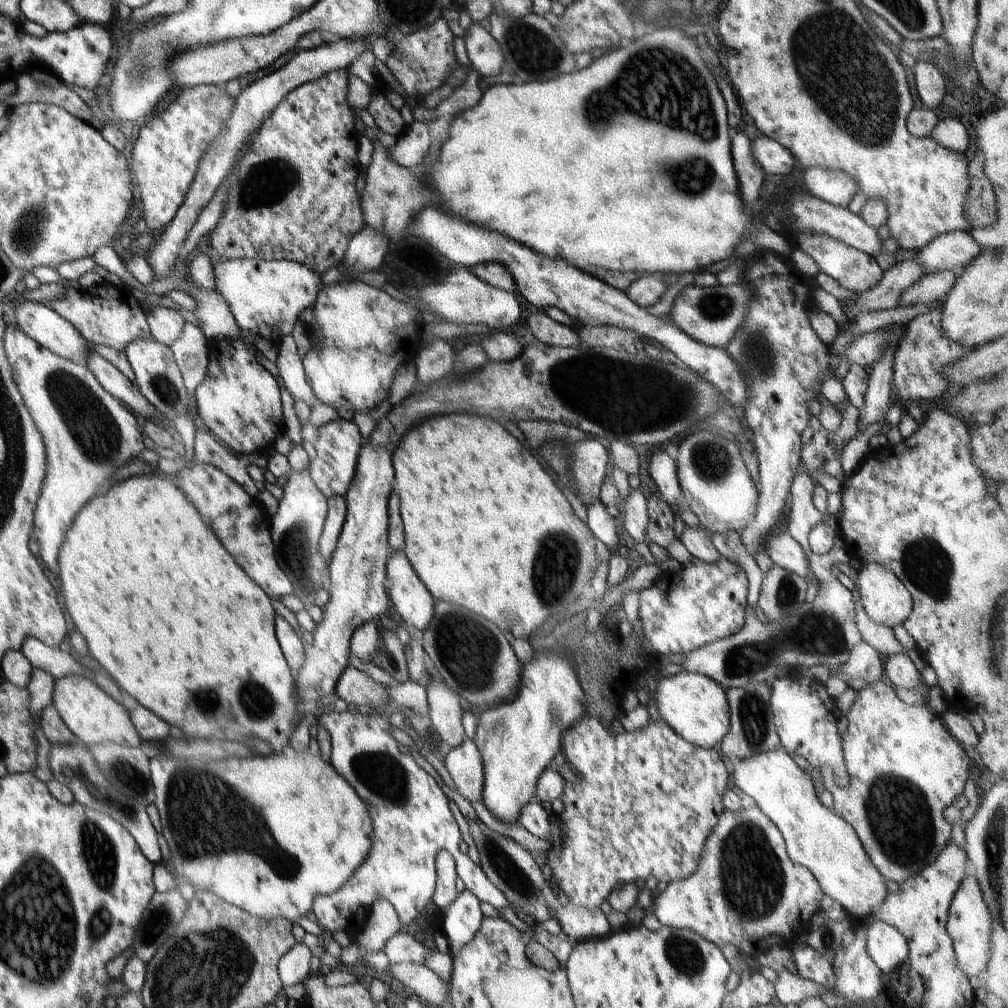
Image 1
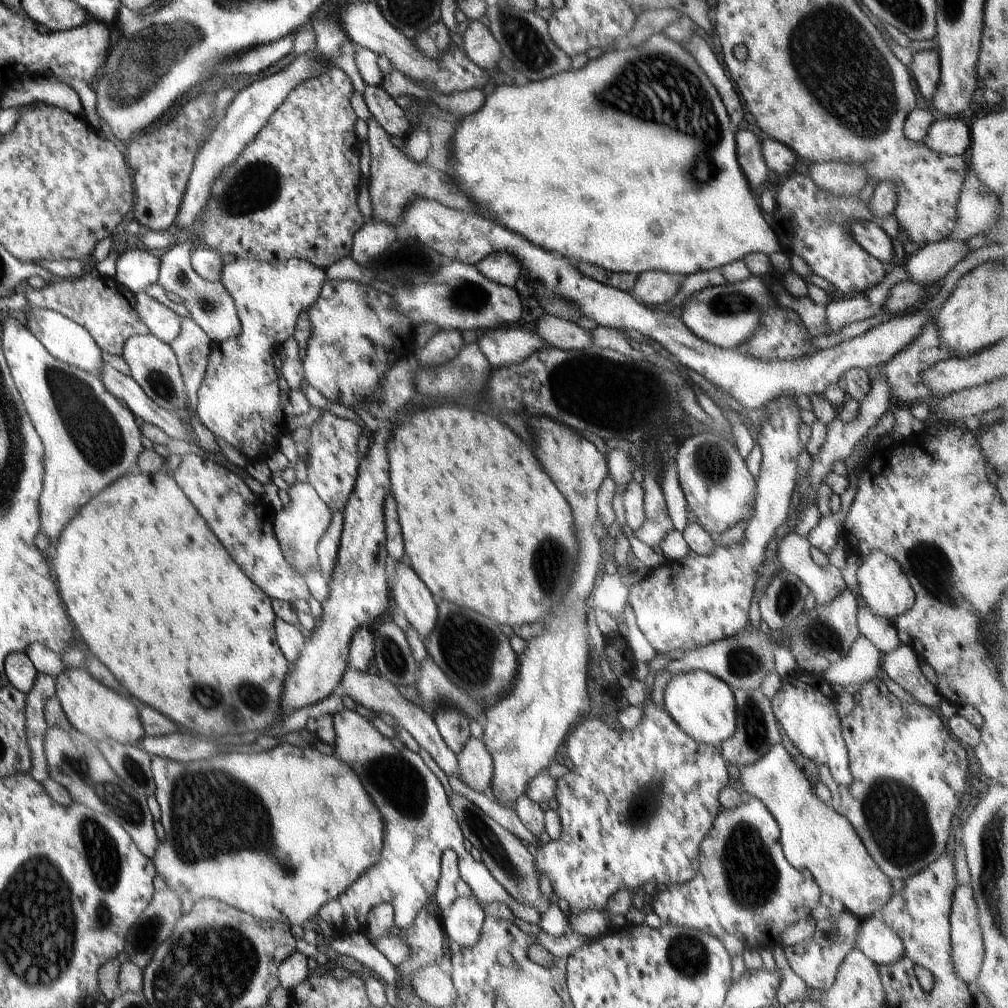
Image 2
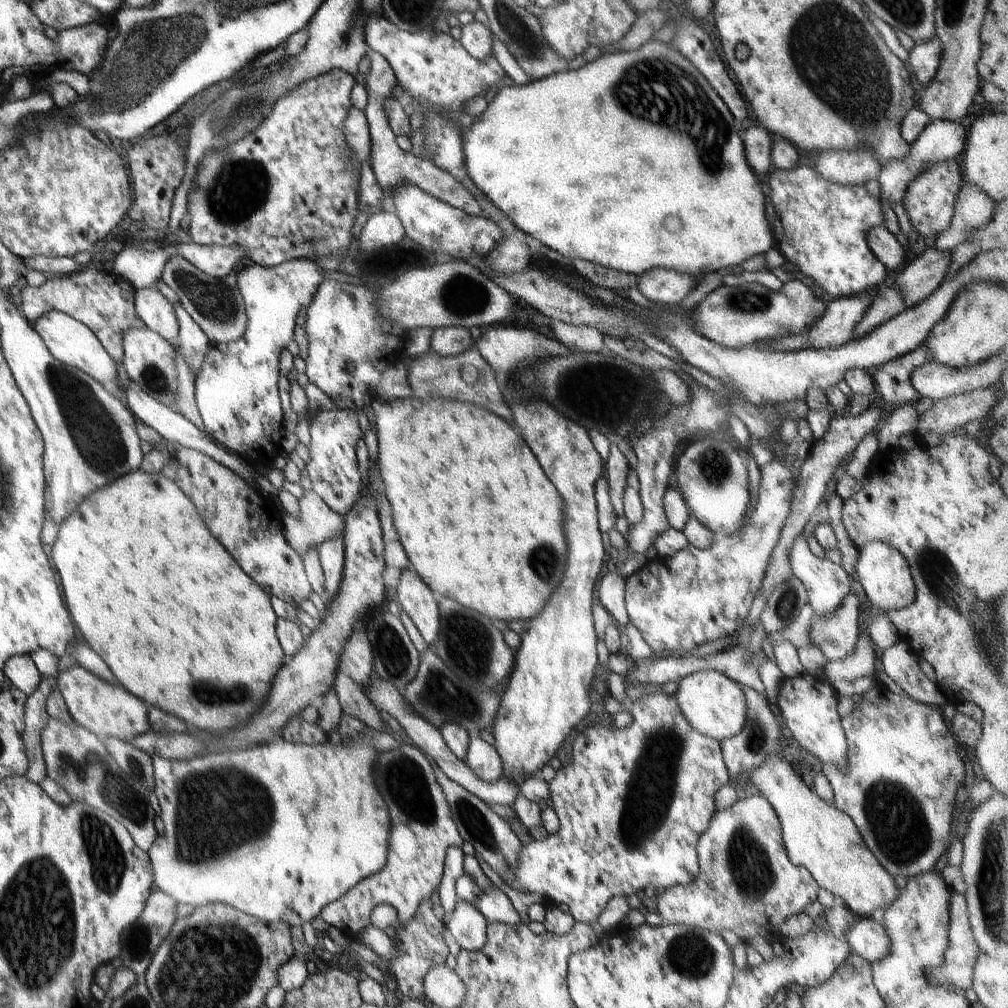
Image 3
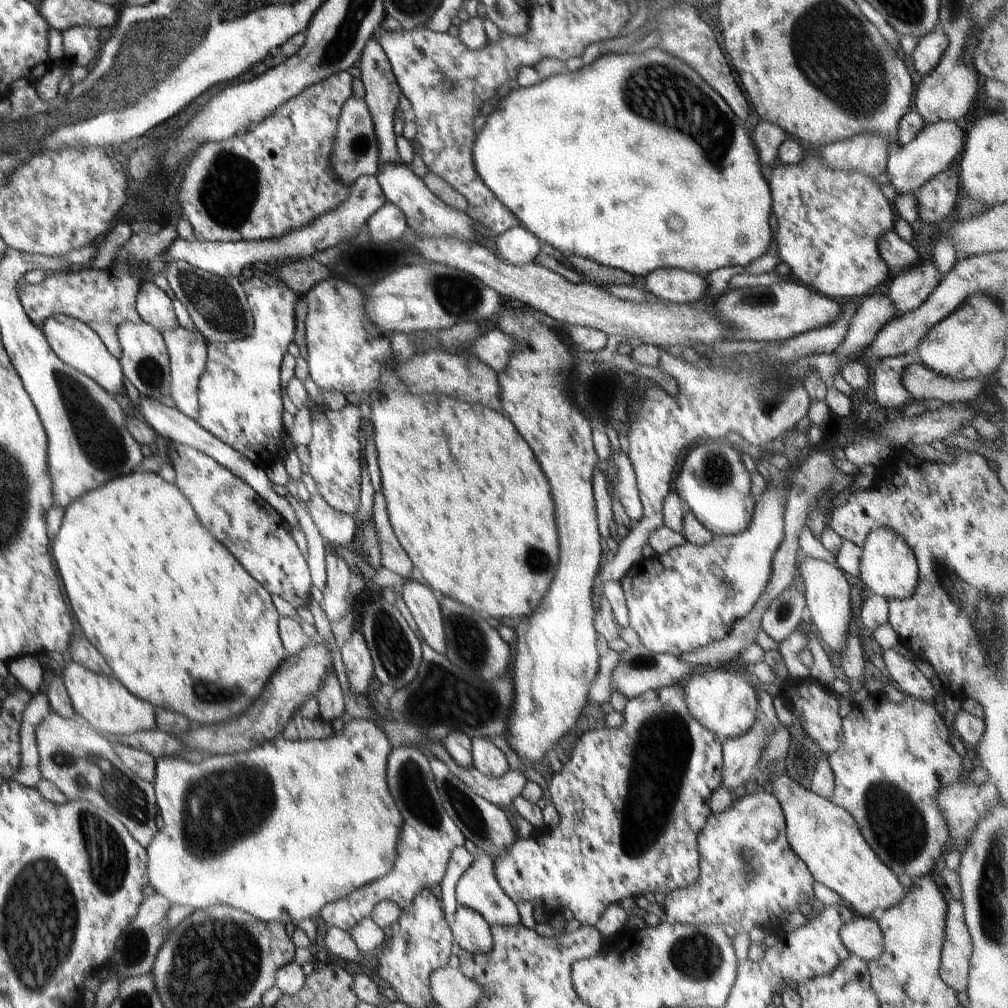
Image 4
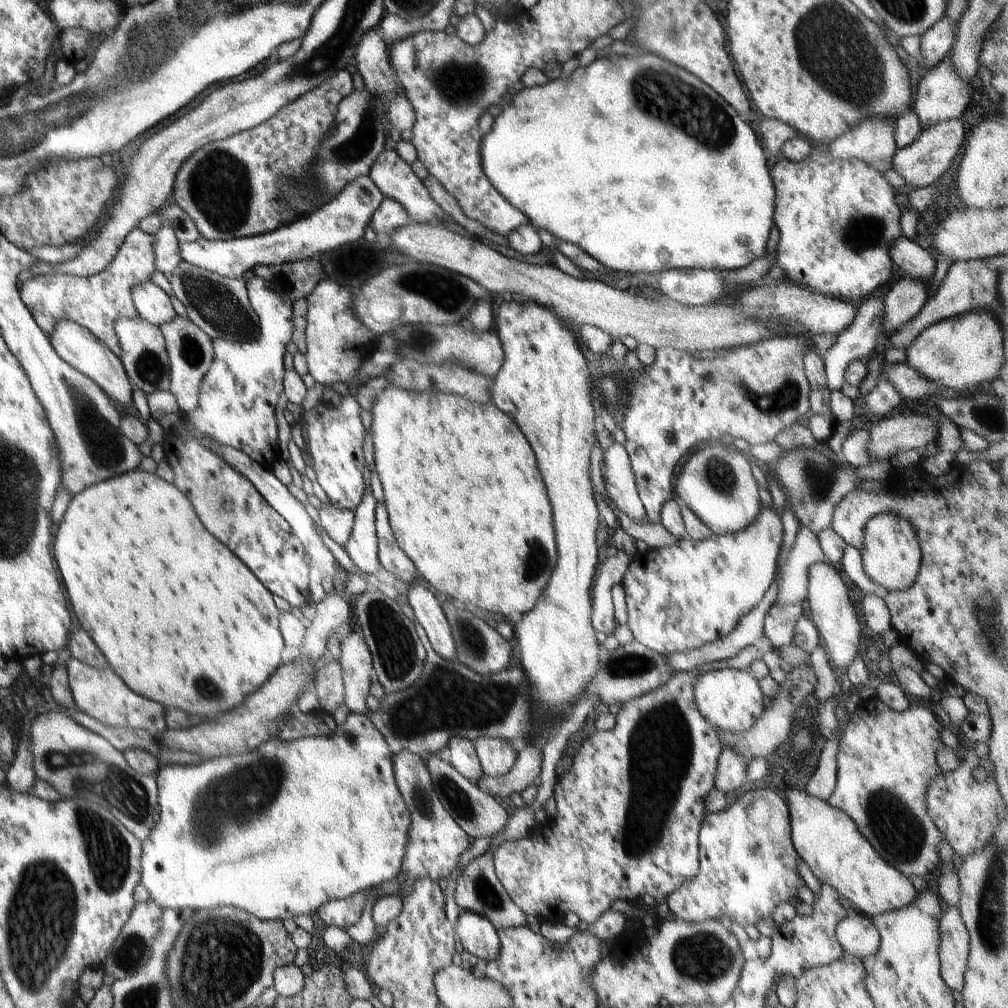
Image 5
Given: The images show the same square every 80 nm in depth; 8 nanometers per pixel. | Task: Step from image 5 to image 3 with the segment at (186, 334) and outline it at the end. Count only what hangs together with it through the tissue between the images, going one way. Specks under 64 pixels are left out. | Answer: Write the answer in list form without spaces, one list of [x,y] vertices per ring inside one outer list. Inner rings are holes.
[[[172,344],[174,348],[174,362],[176,362],[176,380],[178,380],[178,389],[176,390],[175,404],[180,409],[181,414],[192,422],[196,428],[204,429],[204,424],[196,405],[195,396],[195,381],[197,378],[192,378],[192,370],[186,364],[186,360],[182,358],[182,354],[176,350],[176,344]]]

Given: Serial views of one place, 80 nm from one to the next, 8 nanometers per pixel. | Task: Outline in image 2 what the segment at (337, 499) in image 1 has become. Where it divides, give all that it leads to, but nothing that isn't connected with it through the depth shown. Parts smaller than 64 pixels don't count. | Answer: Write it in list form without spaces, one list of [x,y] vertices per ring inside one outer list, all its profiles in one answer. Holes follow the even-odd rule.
[[[331,510],[332,516],[328,528],[317,544],[318,568],[330,580],[336,564],[337,552],[340,546],[340,535],[343,529],[343,512]]]

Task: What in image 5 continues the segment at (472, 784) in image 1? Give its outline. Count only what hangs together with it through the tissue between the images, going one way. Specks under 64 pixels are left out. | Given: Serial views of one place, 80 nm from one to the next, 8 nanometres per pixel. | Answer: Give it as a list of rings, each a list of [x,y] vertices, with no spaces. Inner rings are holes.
[[[480,737],[473,745],[483,768],[483,774],[489,777],[499,777],[506,774],[516,762],[516,750],[506,744],[505,739]]]

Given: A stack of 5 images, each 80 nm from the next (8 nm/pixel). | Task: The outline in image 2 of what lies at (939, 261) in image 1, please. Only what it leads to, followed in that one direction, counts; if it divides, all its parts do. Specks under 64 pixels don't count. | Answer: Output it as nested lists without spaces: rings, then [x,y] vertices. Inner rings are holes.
[[[946,237],[940,242],[926,243],[906,260],[910,282],[932,286],[969,255],[967,241]]]

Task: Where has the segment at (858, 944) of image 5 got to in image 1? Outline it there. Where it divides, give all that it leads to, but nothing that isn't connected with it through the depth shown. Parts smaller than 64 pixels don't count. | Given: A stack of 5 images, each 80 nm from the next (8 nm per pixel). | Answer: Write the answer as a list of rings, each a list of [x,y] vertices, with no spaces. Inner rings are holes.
[[[880,918],[867,928],[867,951],[882,973],[898,968],[909,957],[906,938]]]

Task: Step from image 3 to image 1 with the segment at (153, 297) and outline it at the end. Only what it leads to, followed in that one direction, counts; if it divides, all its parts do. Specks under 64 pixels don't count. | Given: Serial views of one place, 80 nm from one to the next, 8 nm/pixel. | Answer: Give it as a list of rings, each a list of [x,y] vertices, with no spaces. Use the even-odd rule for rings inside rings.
[[[154,307],[142,315],[149,324],[152,338],[164,346],[180,338],[186,322],[179,312],[165,307]]]

